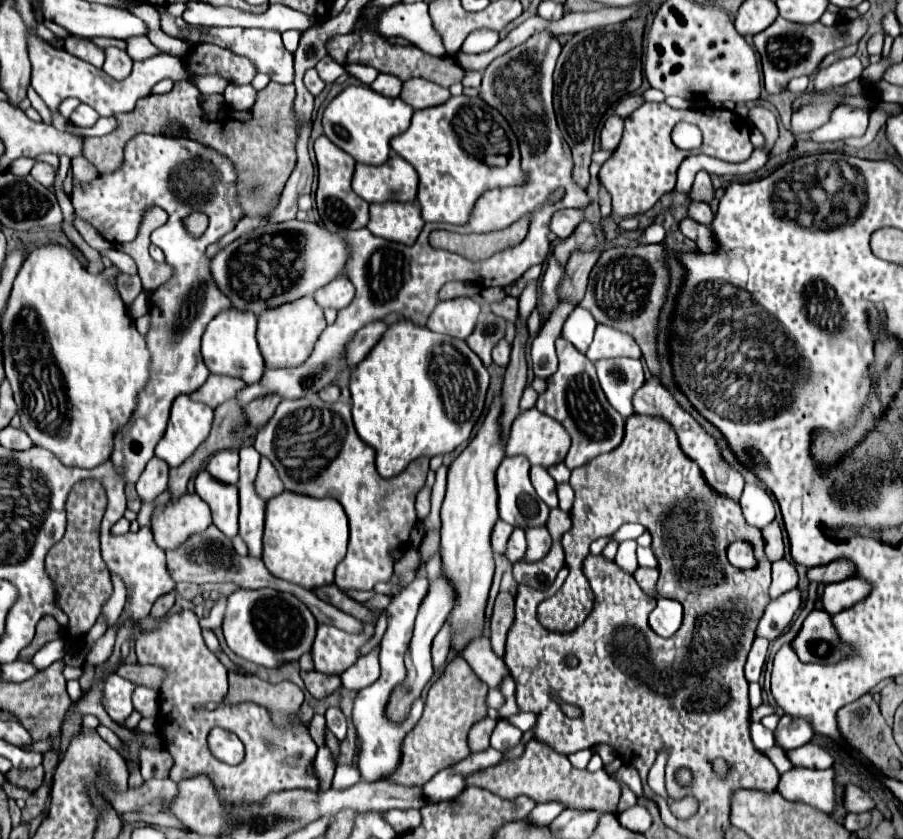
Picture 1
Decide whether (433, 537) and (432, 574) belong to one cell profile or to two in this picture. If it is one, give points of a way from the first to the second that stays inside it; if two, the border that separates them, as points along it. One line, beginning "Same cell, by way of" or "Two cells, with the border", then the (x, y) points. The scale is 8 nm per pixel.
Two cells, with the border (424, 563), (428, 559), (430, 559), (430, 557), (432, 557), (432, 555), (434, 555), (436, 551), (439, 550)

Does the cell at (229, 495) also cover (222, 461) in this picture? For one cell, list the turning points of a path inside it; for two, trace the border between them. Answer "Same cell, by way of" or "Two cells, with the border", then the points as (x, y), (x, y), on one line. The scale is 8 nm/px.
Two cells, with the border (205, 468), (207, 469), (207, 472), (209, 472), (209, 474), (211, 474), (213, 478), (219, 480), (219, 482), (237, 485)

